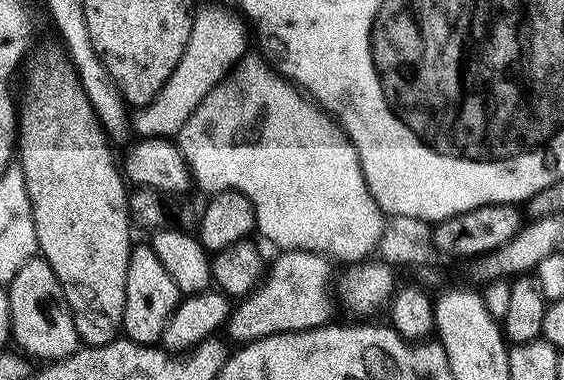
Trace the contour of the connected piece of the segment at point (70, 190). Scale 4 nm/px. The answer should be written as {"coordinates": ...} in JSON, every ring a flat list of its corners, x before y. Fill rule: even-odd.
{"coordinates":[[61,50,42,51,34,60,29,60,30,68,26,71,26,104,21,104,20,114,16,123,16,159,22,168,22,176,28,189,28,201,32,205,32,221,36,229,36,241,41,258,52,265,52,273,56,273,57,280,61,283,65,300,68,301,70,312,73,317,73,324,79,340,87,347,103,347,114,338,119,336,124,315,124,305,127,303,127,277,130,268,130,231,132,224,130,221,130,209,128,206,128,183,120,170,120,163,114,160,114,155,110,152,112,148,111,140,102,129,102,124,98,122,94,115,92,105,84,93,84,89,78,80,78,73,71,65,69,58]]}

